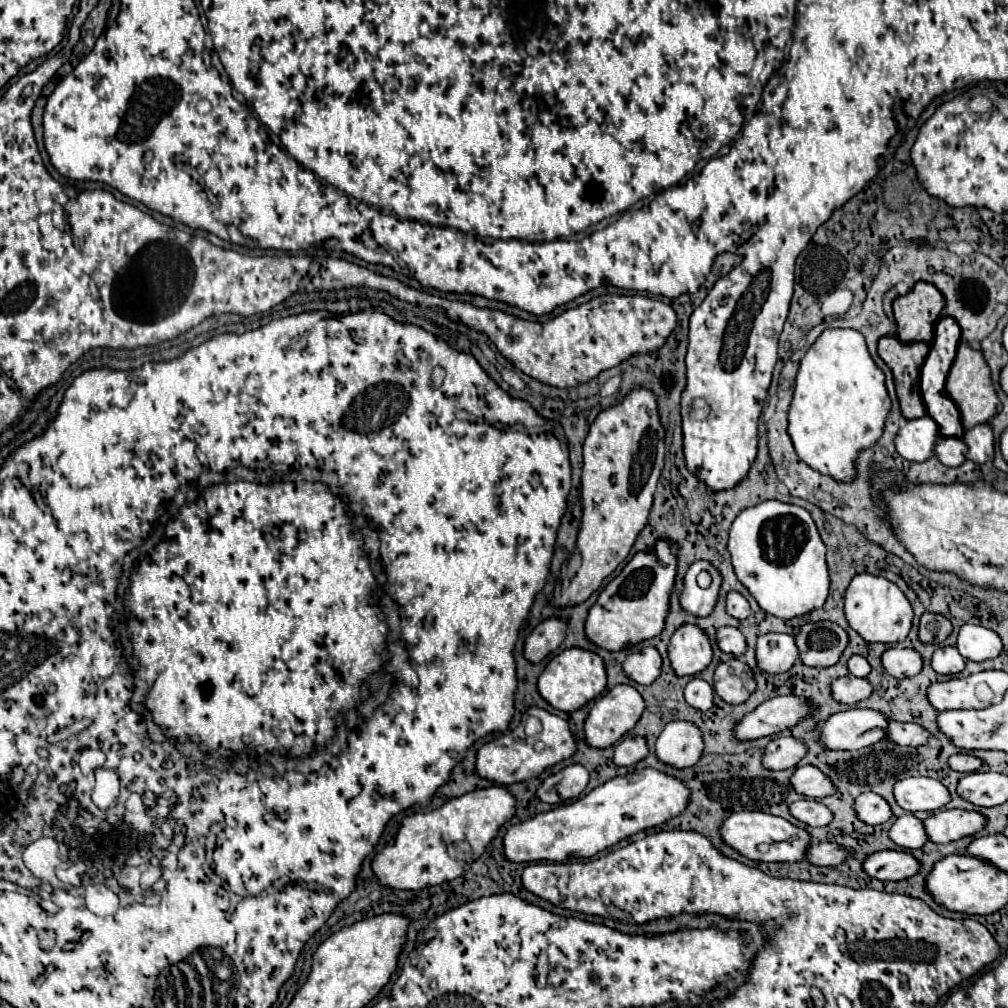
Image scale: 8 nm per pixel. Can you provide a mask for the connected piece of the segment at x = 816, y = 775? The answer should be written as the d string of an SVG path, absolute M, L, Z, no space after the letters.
M799 766L791 778L793 788L811 798L825 798L835 792L835 786L827 774L823 774L817 766Z

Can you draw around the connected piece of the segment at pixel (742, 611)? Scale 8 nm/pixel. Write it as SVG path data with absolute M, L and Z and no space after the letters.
M729 592L727 594L727 612L737 620L745 620L751 614L747 598L741 596L739 592Z

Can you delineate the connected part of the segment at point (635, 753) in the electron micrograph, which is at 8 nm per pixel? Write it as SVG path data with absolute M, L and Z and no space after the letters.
M625 736L621 742L615 744L613 762L617 766L633 766L649 754L647 740L643 736Z

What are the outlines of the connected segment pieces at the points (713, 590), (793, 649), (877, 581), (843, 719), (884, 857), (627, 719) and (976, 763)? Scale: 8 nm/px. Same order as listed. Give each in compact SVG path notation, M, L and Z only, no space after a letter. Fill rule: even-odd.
M699 560L699 562L691 564L691 568L685 574L685 586L683 586L683 592L681 592L681 606L695 616L709 616L713 612L713 606L717 604L719 588L721 588L719 570L711 562ZM701 570L709 570L711 576L713 576L713 582L711 582L709 588L697 586L695 578Z
M765 634L757 638L757 660L761 670L769 674L783 674L797 658L799 650L791 634Z
M857 574L847 592L845 592L845 616L847 622L853 630L857 630L867 642L885 642L885 644L895 644L903 642L913 626L913 608L907 600L907 596L889 582L883 576L873 576L873 574Z
M851 708L821 724L821 742L829 750L857 750L887 738L889 718L879 710Z
M885 850L875 852L863 862L865 872L877 880L907 880L915 876L921 862L905 850Z
M619 684L603 694L591 708L585 720L585 738L595 748L613 746L625 732L629 732L645 710L641 694L629 686Z
M955 754L949 758L949 766L959 772L977 772L983 766L983 760L971 754Z

